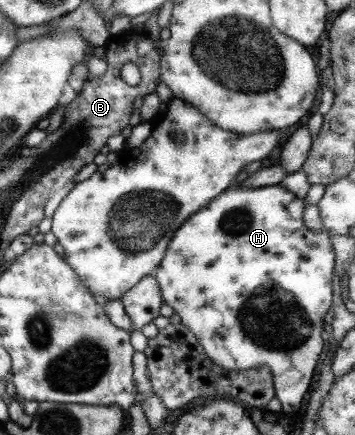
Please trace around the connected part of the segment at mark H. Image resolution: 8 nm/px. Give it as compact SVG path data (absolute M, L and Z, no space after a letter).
M279 184L255 189L229 186L218 196L208 201L206 206L202 206L194 214L190 214L181 225L178 225L178 228L172 233L172 238L168 241L159 266L152 274L156 279L162 302L174 310L173 313L180 318L179 323L196 337L198 344L204 348L206 356L216 366L226 368L226 370L248 370L248 368L256 368L256 366L268 367L270 374L272 374L275 398L282 405L280 412L284 414L296 413L300 409L302 400L304 400L304 394L312 391L311 380L316 373L316 362L318 362L322 344L324 344L322 336L320 336L324 327L322 318L328 312L332 300L330 274L332 274L332 268L335 266L335 254L329 236L324 230L312 232L304 226L304 207L303 199L282 188Z

